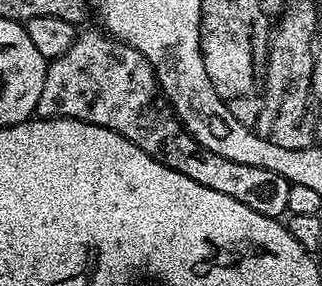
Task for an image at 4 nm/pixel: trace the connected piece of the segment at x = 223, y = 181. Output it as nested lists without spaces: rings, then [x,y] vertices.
[[[96,30],[81,33],[70,52],[62,52],[62,56],[49,61],[35,117],[73,118],[110,128],[130,140],[130,144],[142,148],[146,156],[154,156],[154,160],[166,164],[166,168],[174,168],[174,172],[182,172],[182,176],[190,176],[190,180],[214,188],[214,192],[234,196],[234,200],[242,200],[246,208],[254,208],[262,216],[280,218],[287,211],[286,192],[290,185],[287,178],[273,170],[238,164],[226,160],[226,156],[218,156],[218,152],[210,152],[180,123],[146,56],[129,42],[119,42],[111,34]]]

